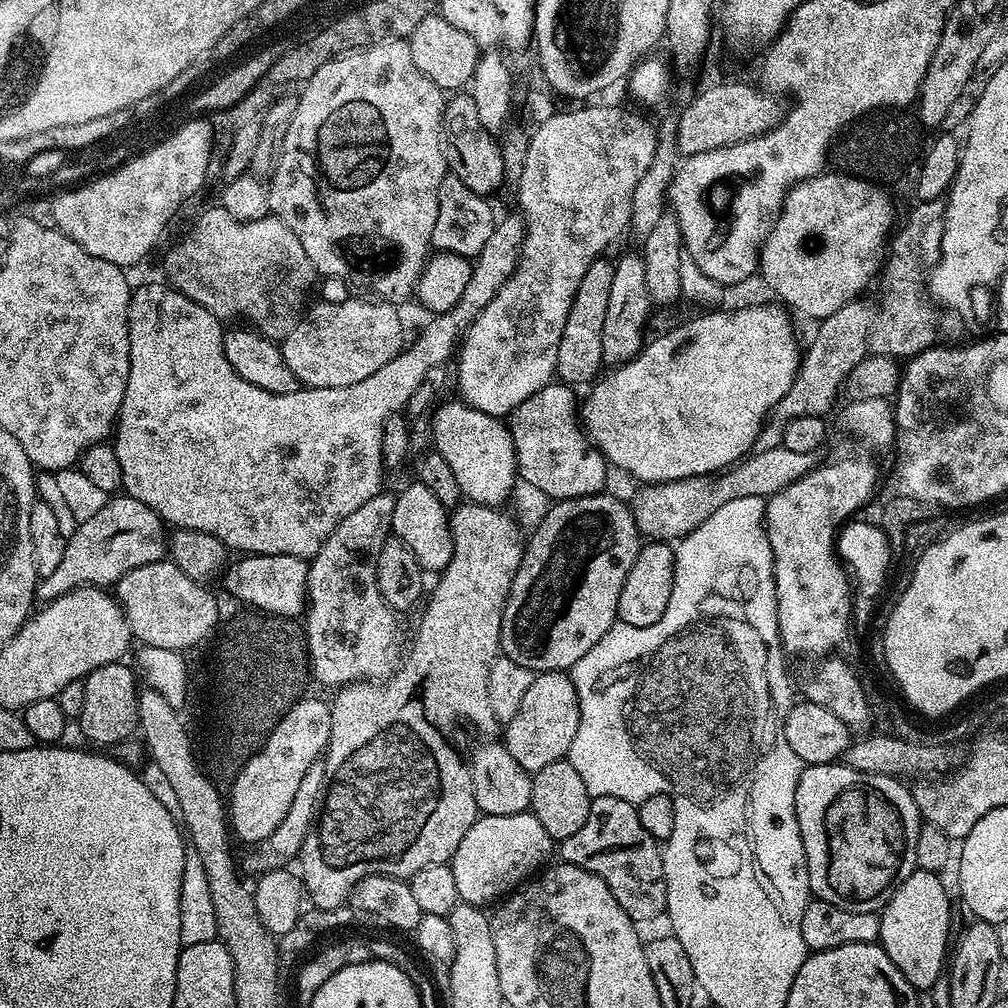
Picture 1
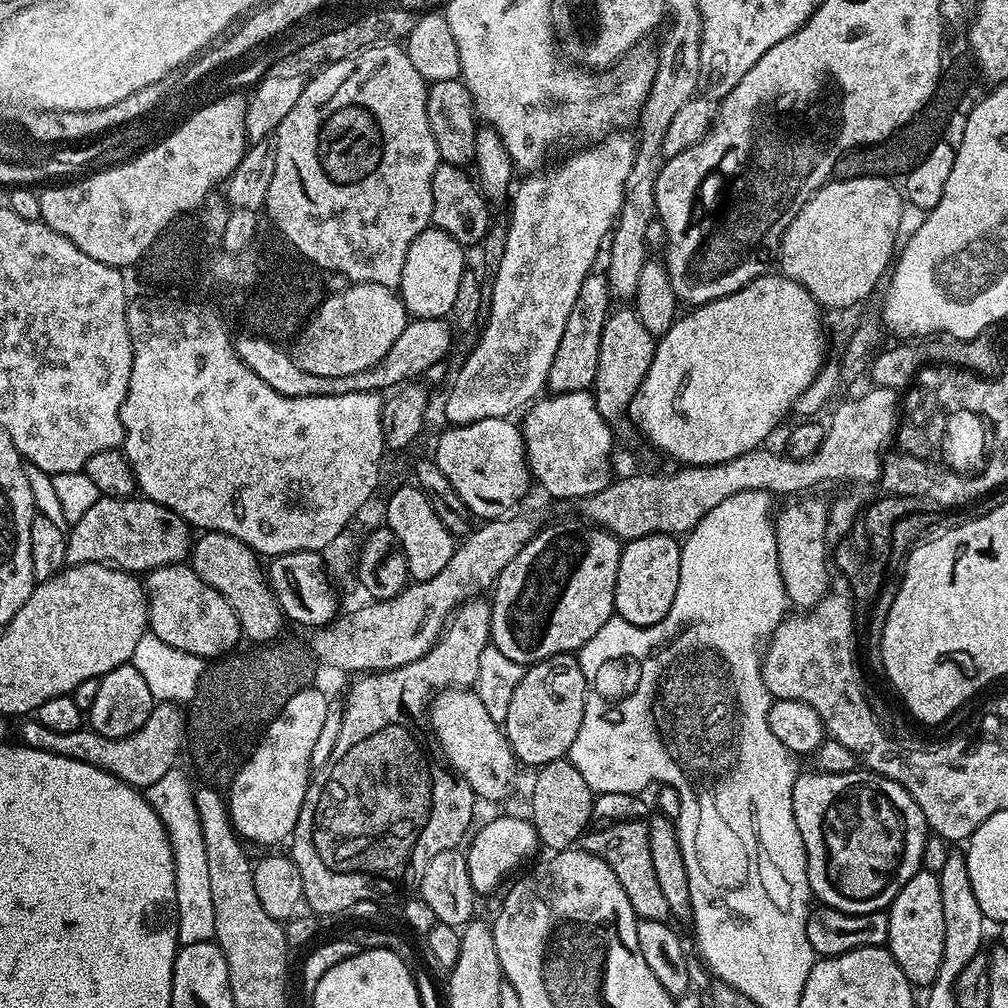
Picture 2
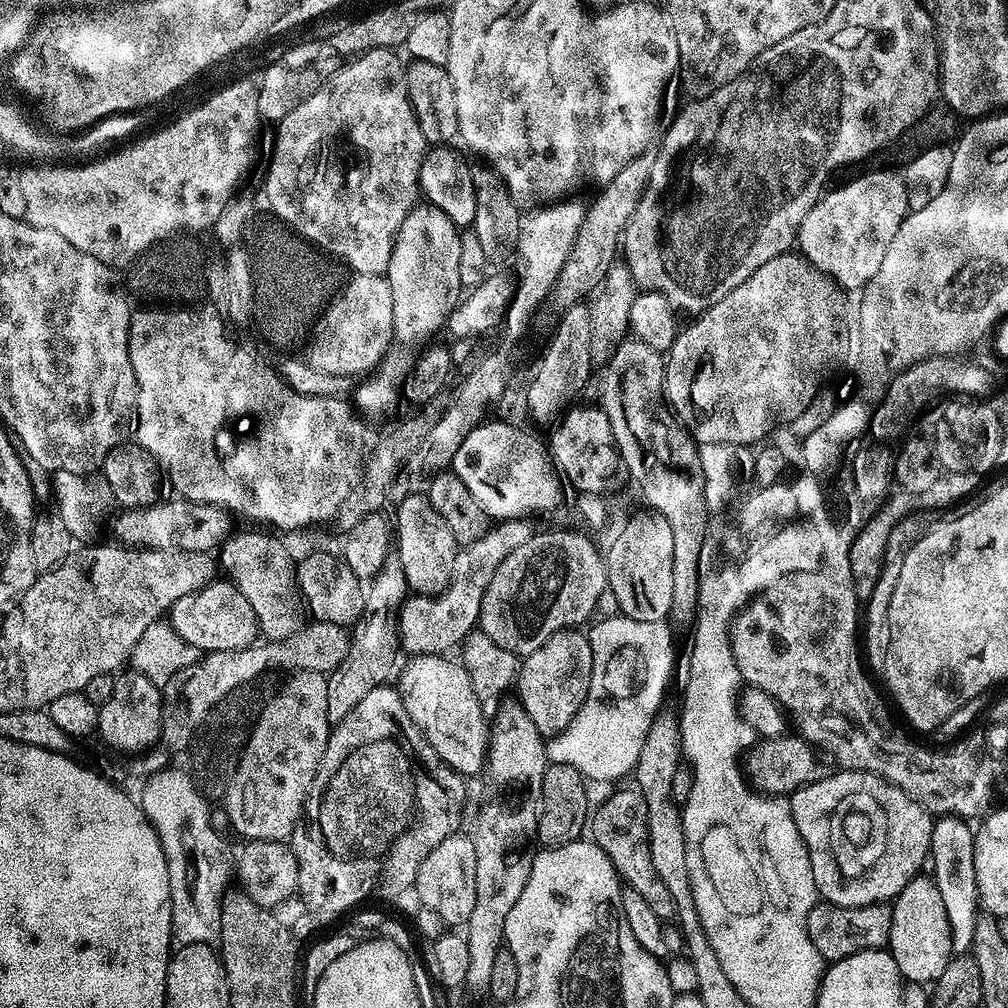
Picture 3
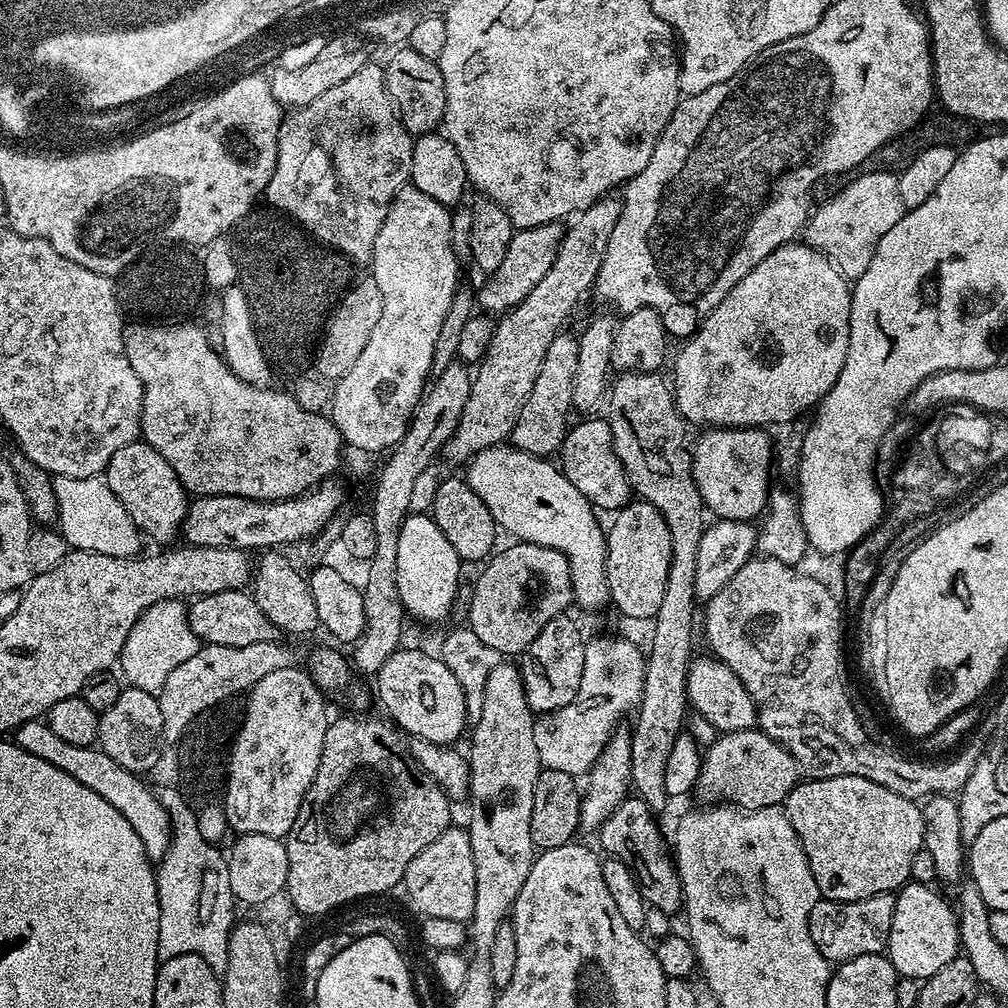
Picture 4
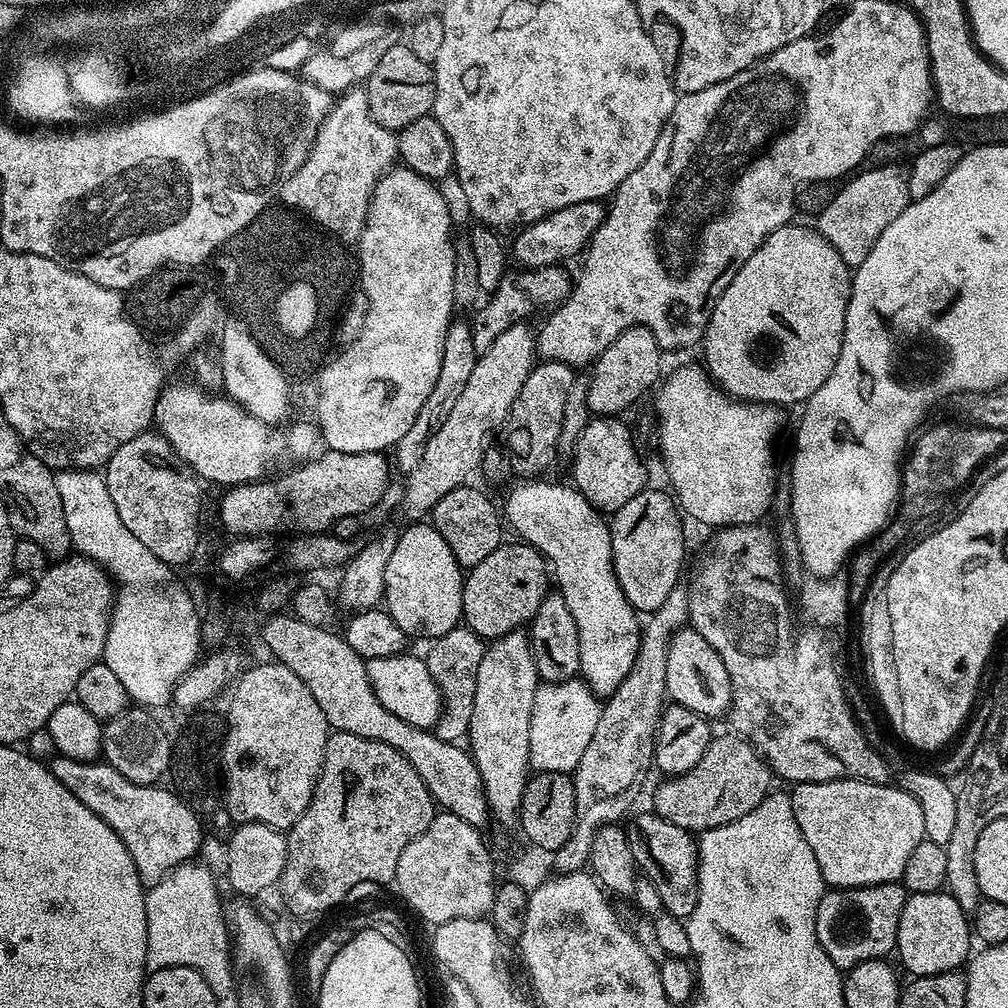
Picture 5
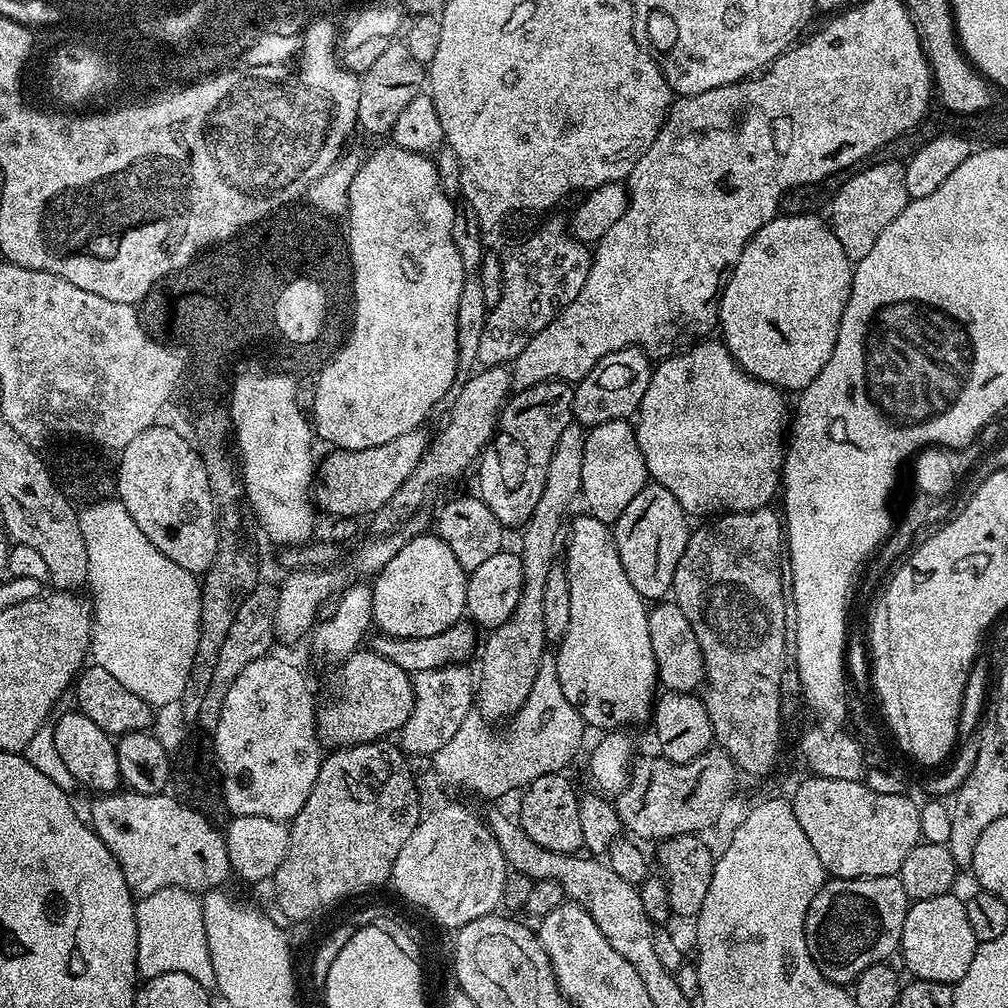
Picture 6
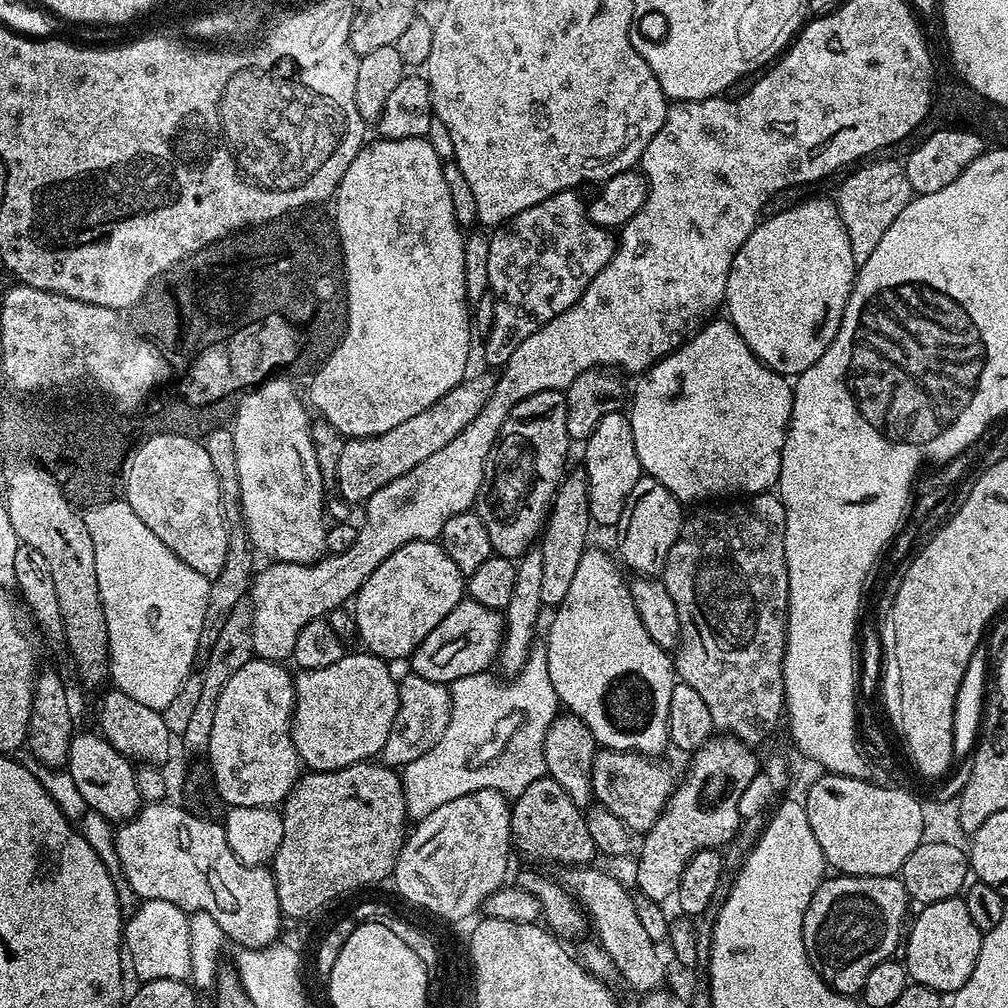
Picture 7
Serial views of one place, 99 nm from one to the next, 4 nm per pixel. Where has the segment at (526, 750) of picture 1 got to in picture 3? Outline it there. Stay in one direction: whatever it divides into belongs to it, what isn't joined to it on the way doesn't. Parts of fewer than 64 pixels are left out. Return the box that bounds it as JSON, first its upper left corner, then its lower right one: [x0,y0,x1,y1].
[514,630,592,738]

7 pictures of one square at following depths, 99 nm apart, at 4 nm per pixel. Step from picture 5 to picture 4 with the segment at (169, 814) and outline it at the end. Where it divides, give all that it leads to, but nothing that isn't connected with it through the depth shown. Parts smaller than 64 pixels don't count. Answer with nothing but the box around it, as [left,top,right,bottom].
[14,719,172,862]

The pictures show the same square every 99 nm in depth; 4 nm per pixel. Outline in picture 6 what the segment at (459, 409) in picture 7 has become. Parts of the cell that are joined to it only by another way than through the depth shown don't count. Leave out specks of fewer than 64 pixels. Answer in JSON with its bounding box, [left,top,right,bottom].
[314,427,430,518]

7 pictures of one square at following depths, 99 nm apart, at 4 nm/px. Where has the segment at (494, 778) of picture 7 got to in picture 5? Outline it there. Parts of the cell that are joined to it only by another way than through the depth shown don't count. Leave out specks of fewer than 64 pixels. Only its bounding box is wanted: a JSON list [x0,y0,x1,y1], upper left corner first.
[529,679,601,774]

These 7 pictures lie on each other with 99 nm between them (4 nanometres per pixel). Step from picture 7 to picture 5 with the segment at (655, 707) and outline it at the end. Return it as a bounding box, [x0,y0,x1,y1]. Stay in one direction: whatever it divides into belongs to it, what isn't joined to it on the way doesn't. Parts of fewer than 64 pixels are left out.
[502,478,641,698]

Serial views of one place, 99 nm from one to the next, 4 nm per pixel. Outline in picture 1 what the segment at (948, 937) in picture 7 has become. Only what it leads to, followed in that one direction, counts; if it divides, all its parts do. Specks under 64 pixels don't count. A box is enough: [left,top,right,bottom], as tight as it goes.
[878,870,952,990]

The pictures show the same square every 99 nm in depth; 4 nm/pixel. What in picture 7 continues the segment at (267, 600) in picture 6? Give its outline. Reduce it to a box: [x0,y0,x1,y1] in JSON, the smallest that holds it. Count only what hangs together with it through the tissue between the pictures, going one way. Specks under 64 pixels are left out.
[180,598,253,756]

